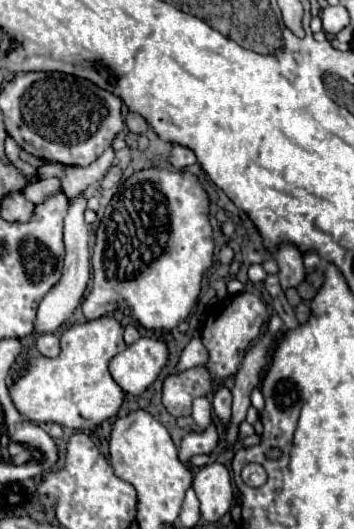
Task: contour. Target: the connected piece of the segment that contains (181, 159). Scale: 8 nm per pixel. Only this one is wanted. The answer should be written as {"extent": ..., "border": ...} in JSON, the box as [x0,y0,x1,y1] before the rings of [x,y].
{"extent":[170,144,196,170],"border":[[[174,144],[174,148],[172,148],[172,156],[170,156],[170,162],[172,162],[174,168],[182,170],[182,168],[186,168],[186,166],[196,164],[196,156],[194,156],[194,152],[192,152],[190,148],[180,146],[180,144]]]}

